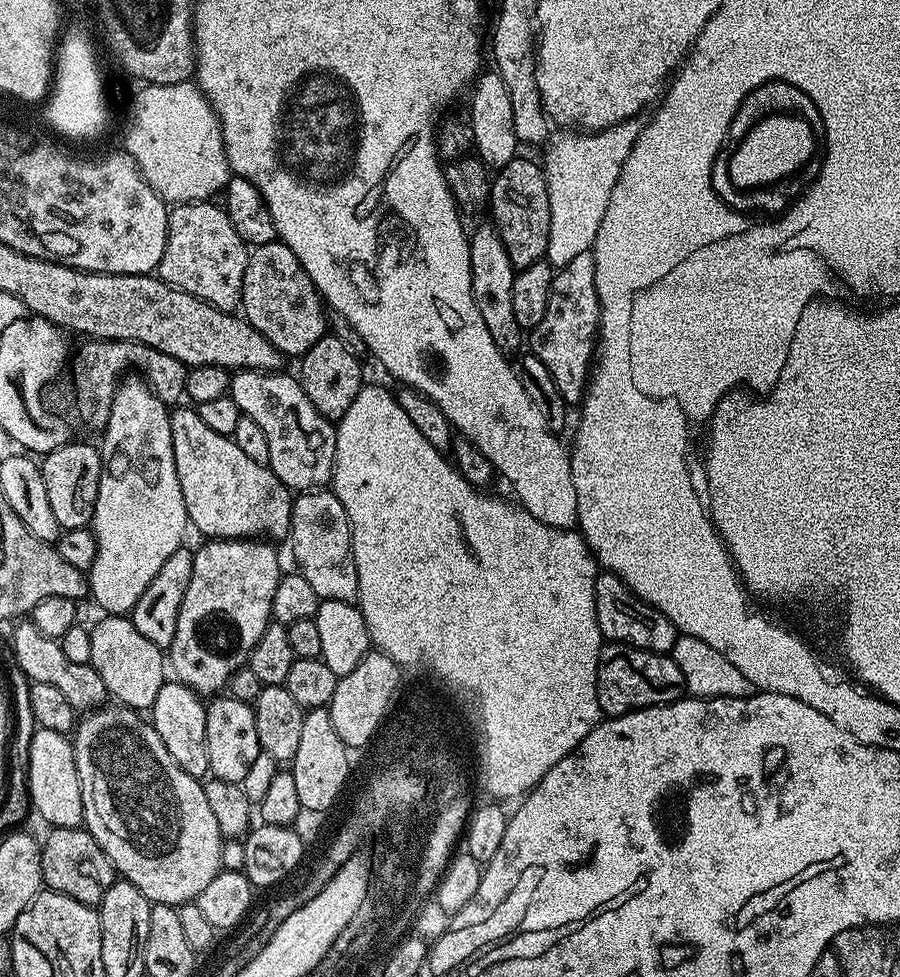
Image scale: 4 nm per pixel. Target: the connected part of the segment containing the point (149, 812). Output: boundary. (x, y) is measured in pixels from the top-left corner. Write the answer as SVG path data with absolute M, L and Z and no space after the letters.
M101 706L81 715L74 729L72 749L74 750L74 766L78 766L78 786L82 786L83 827L92 835L94 842L98 842L98 846L102 846L106 858L110 858L112 867L116 869L117 873L123 879L129 880L134 886L138 886L138 890L142 890L142 894L146 894L146 898L153 904L170 904L173 906L191 904L198 894L202 894L202 890L206 890L207 884L222 871L220 867L222 837L214 813L206 803L204 785L197 777L186 774L186 770L182 770L182 766L178 766L178 762L174 762L174 758L170 758L170 750L166 750L162 738L158 738L158 730L154 730L152 723L145 717L143 720L140 717L143 715L137 709L123 706L108 707Z

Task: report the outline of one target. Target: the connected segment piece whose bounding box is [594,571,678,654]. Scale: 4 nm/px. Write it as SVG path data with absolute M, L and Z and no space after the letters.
M601 571L597 575L594 594L600 635L605 641L626 644L629 648L641 648L647 652L671 653L678 635L676 625L666 618L666 614L635 596L613 572Z

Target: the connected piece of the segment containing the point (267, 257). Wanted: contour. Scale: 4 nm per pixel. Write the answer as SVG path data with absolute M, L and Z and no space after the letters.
M279 239L268 244L253 247L248 254L246 274L242 278L242 294L240 295L240 308L243 319L254 326L265 338L279 350L285 357L299 358L326 335L326 305L317 292L310 274L302 270L302 262L294 258L294 250L286 246Z

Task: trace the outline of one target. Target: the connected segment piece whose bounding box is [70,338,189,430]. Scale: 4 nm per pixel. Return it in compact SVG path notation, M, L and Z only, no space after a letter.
M88 338L85 339L83 343L84 345L82 345L77 352L75 349L75 351L71 353L70 368L72 364L72 392L76 395L76 412L80 415L80 420L86 427L103 430L106 426L106 422L110 418L110 406L114 402L116 387L120 385L121 380L125 379L126 373L129 370L135 370L139 373L144 381L152 387L153 394L156 395L163 404L176 406L185 399L184 387L186 386L189 367L187 364L178 362L178 358L174 358L170 354L162 354L150 346L139 344L133 340L93 340Z

